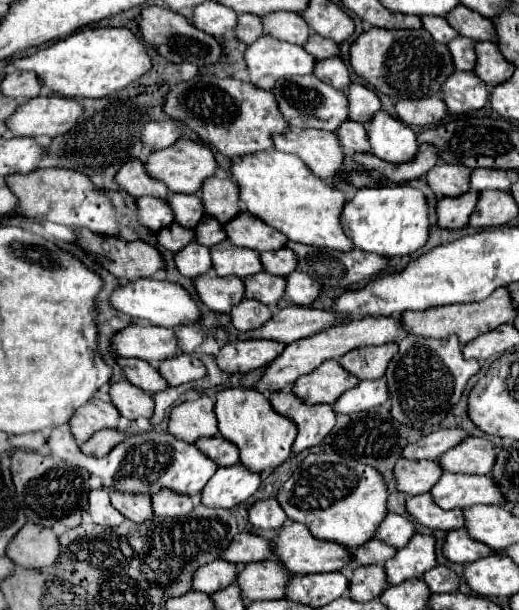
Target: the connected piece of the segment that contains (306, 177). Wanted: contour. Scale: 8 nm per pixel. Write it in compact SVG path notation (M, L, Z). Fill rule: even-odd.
M272 148L232 160L230 170L240 190L240 208L278 228L288 240L344 252L354 246L340 226L340 210L346 202L344 194L316 178L298 156Z

